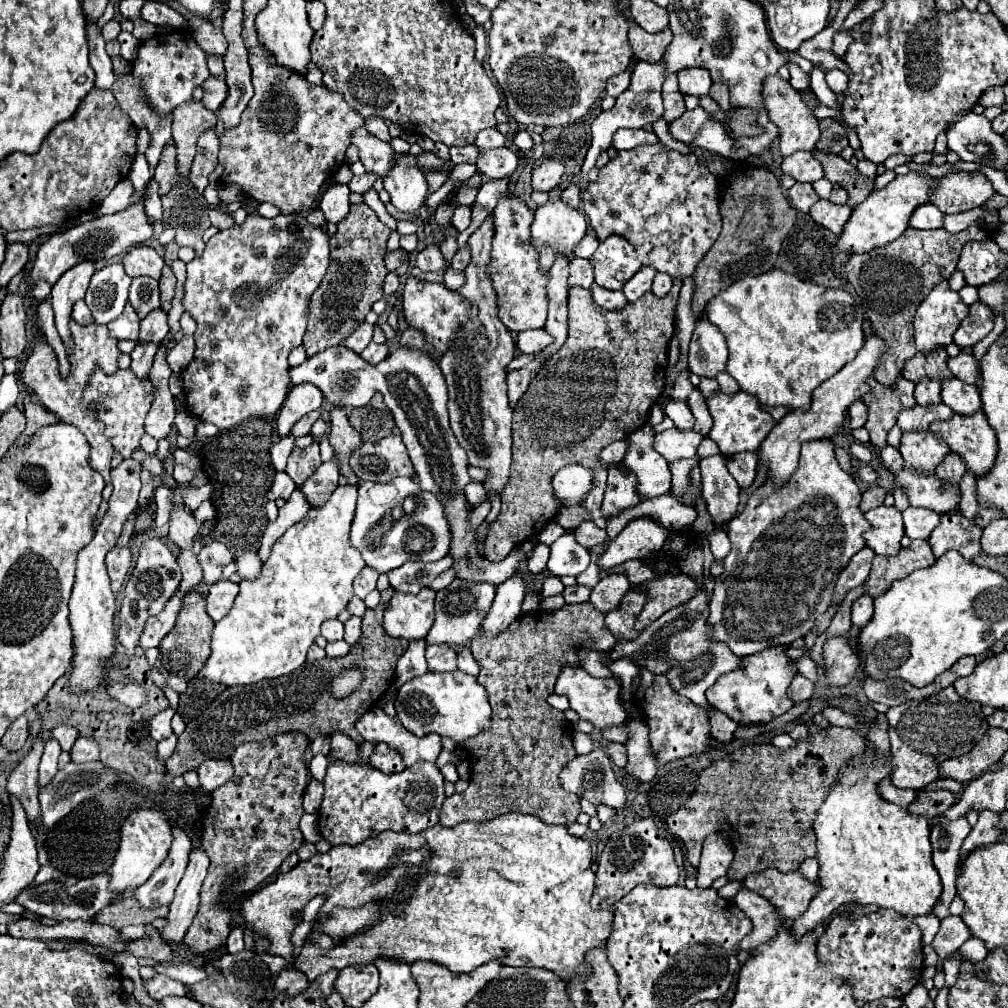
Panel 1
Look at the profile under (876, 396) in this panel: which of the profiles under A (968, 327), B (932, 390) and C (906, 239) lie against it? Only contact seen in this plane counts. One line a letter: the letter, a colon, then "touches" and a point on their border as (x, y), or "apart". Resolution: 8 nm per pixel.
A: apart
B: touches (913, 393)
C: touches (884, 383)

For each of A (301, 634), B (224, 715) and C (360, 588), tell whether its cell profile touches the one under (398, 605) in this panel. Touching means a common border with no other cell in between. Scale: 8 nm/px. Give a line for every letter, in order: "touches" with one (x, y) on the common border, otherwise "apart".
A: apart
B: touches (383, 626)
C: apart

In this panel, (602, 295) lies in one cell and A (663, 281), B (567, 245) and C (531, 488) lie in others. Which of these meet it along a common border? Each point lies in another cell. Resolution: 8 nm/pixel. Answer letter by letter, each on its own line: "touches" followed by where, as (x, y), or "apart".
A: apart
B: apart
C: touches (603, 307)

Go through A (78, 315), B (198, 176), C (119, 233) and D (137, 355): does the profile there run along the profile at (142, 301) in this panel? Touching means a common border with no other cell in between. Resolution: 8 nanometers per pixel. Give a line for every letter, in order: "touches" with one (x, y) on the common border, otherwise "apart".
A: apart
B: apart
C: apart
D: apart

